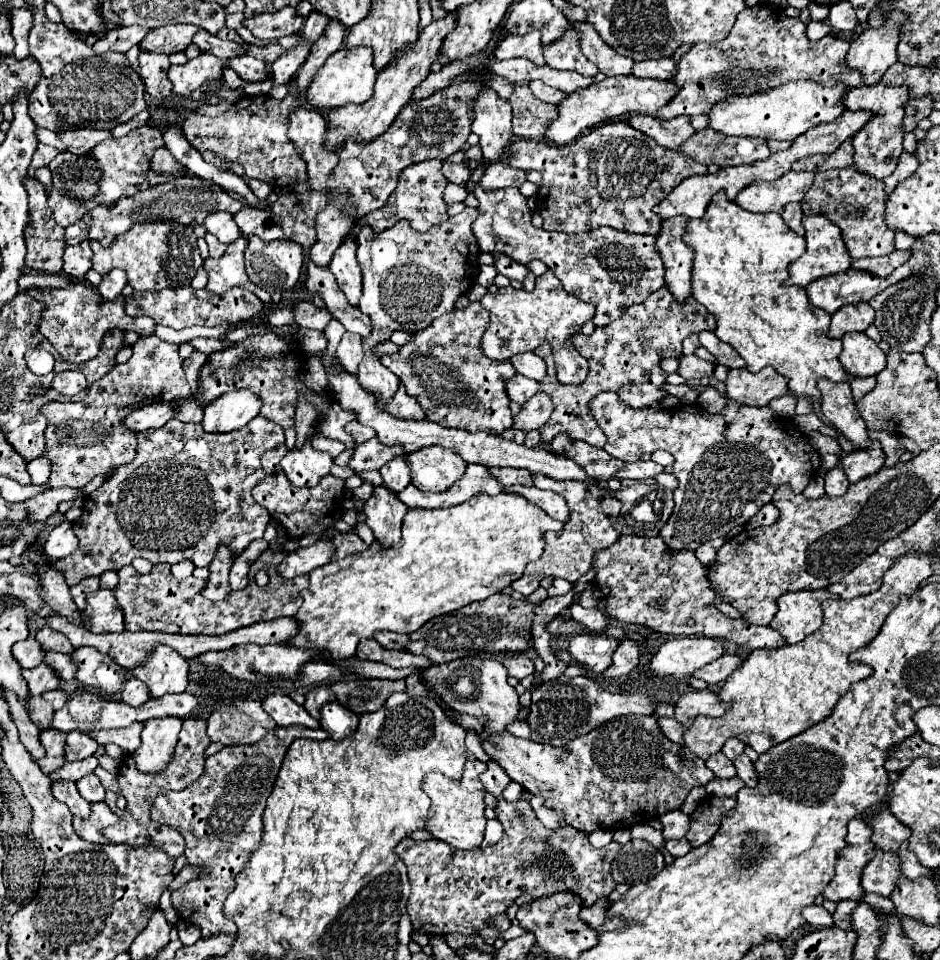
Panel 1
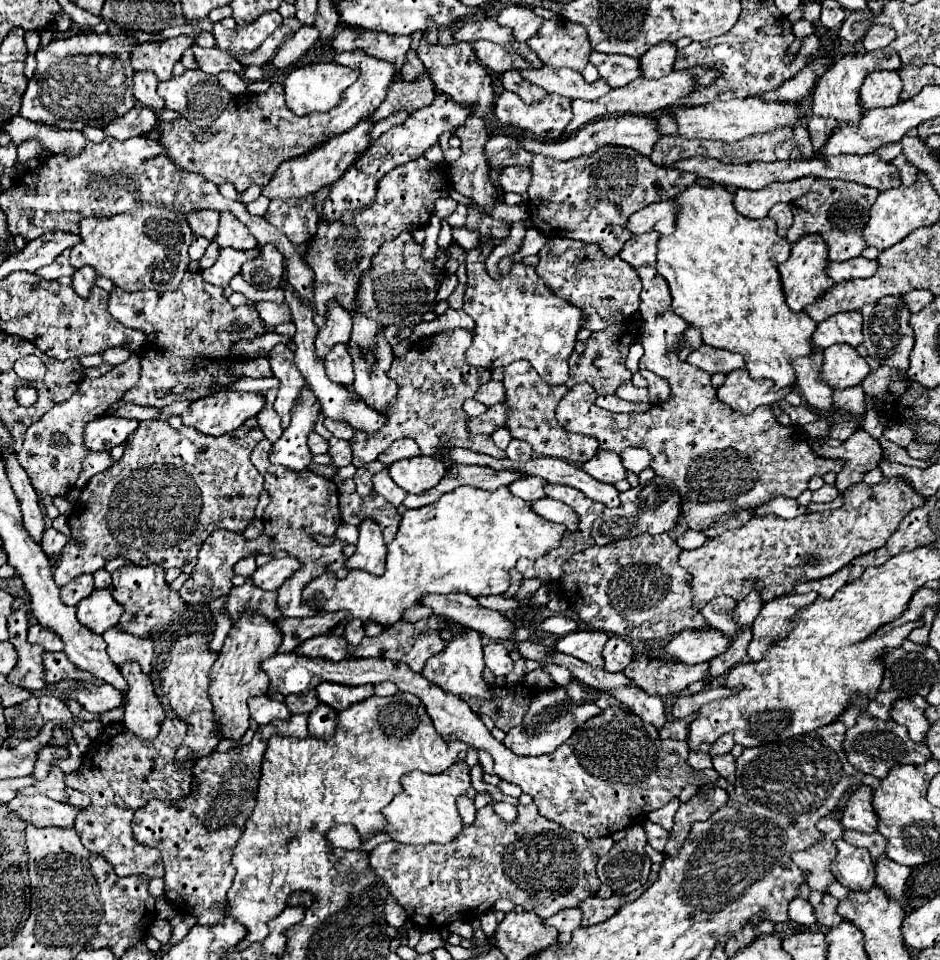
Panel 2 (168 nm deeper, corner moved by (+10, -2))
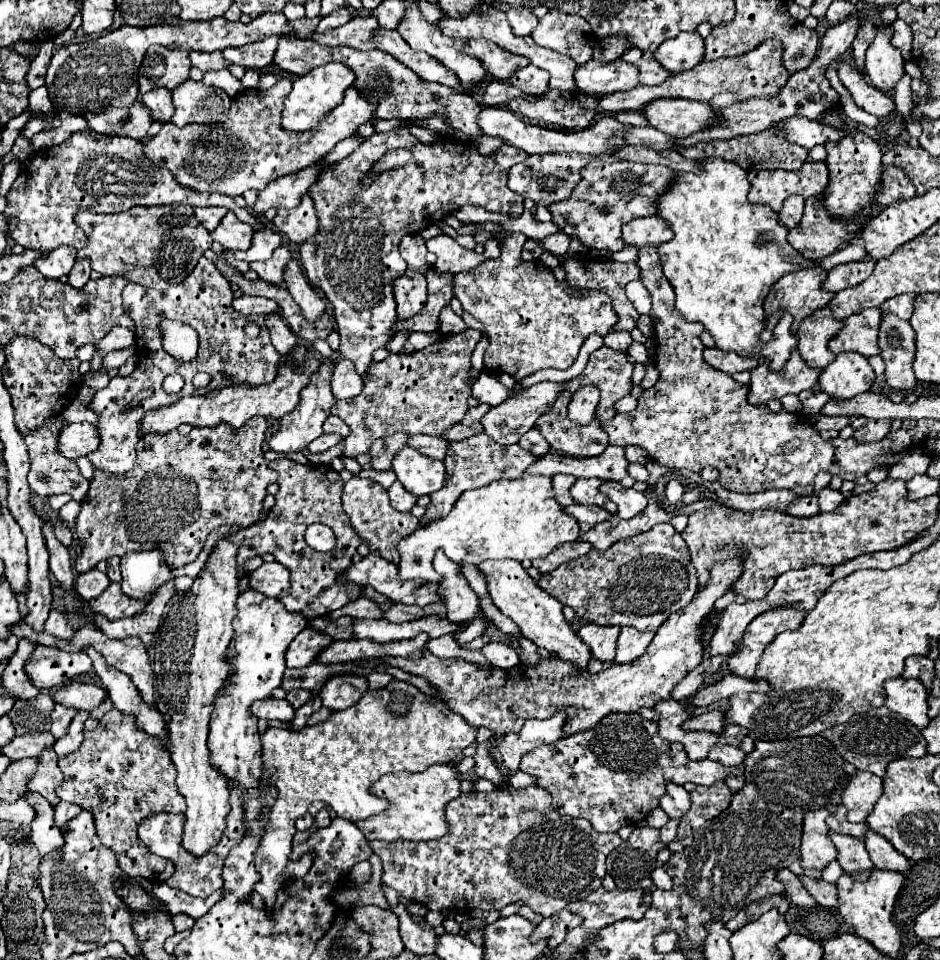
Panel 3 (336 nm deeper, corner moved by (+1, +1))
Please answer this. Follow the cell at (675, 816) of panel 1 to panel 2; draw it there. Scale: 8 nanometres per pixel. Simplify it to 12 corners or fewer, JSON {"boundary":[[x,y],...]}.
{"boundary":[[671,800],[661,810],[653,810],[647,818],[663,826],[673,828],[673,816],[679,808],[679,800]]}

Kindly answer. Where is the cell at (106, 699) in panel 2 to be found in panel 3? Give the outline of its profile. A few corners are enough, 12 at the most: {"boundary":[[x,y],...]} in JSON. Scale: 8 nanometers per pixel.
{"boundary":[[70,683],[52,699],[64,707],[92,711],[106,697],[98,685]]}

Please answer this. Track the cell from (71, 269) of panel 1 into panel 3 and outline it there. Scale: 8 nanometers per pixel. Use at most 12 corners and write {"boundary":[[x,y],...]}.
{"boundary":[[56,247],[34,261],[48,279],[70,273],[76,251]]}

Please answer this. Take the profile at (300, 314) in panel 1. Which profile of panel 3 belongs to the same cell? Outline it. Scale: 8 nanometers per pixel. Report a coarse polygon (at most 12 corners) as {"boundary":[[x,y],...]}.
{"boundary":[[240,295],[232,307],[242,315],[270,315],[276,301],[258,295]]}

